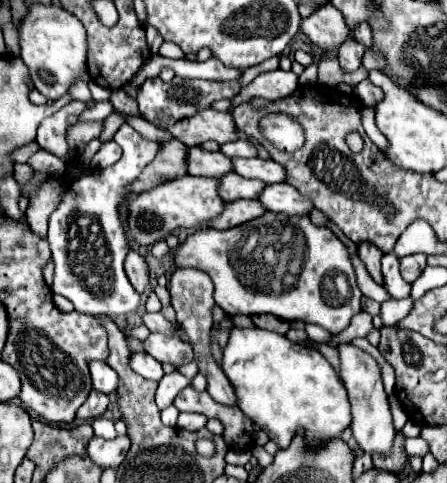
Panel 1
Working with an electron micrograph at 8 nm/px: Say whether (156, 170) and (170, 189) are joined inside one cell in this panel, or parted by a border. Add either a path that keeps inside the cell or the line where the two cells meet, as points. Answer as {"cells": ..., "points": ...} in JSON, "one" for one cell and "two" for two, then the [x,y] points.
{"cells":"two","points":[[130,195],[150,190],[152,187],[155,187],[157,185],[157,182],[159,182],[160,179],[173,179],[186,174]]}

